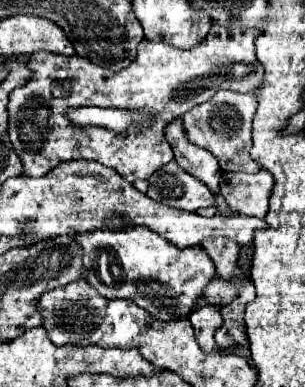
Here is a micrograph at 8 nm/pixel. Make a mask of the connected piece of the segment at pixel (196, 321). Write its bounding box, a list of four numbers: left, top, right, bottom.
[190,307,232,353]

